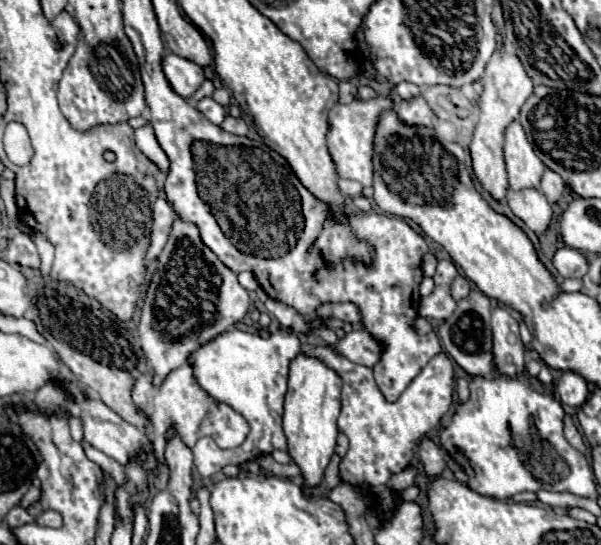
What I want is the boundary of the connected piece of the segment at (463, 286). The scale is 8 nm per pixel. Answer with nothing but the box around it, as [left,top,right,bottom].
[452,276,470,302]

